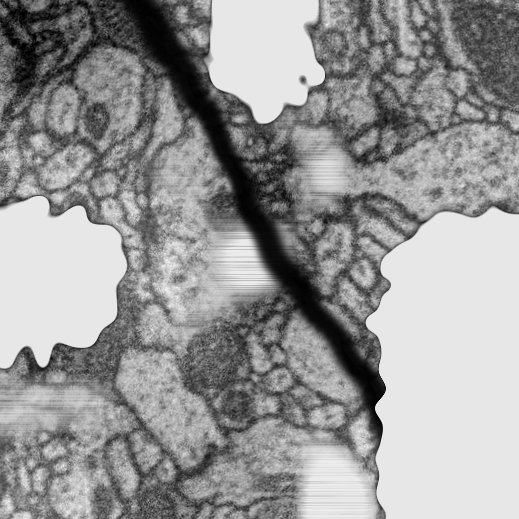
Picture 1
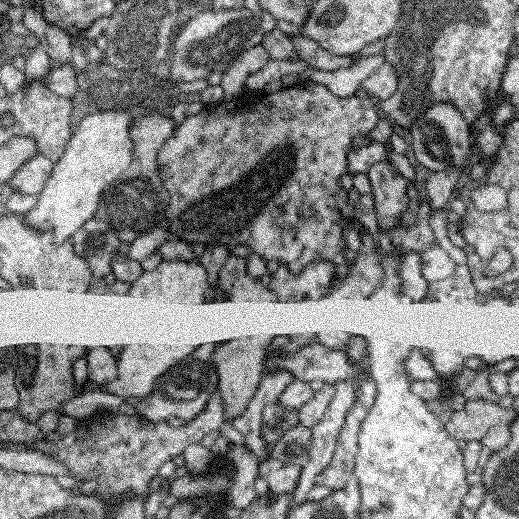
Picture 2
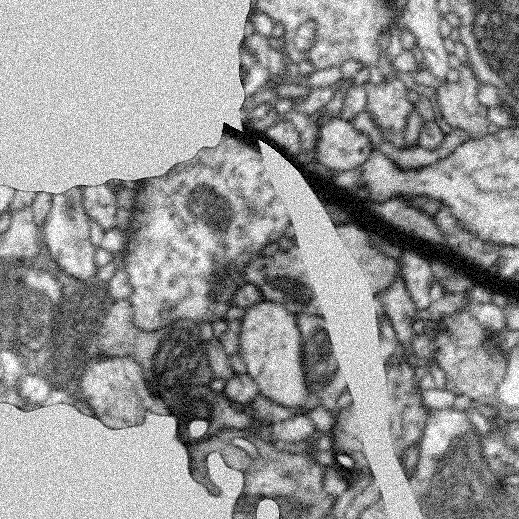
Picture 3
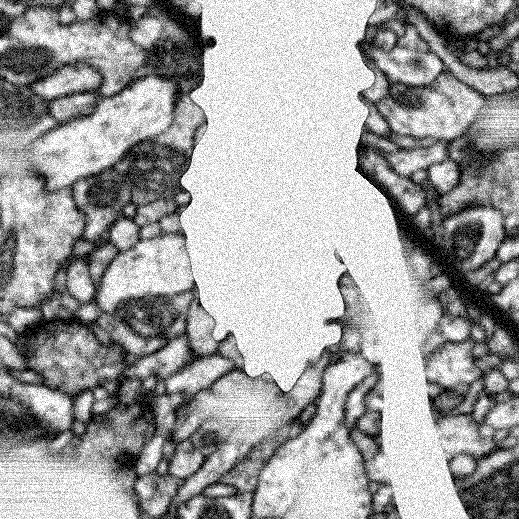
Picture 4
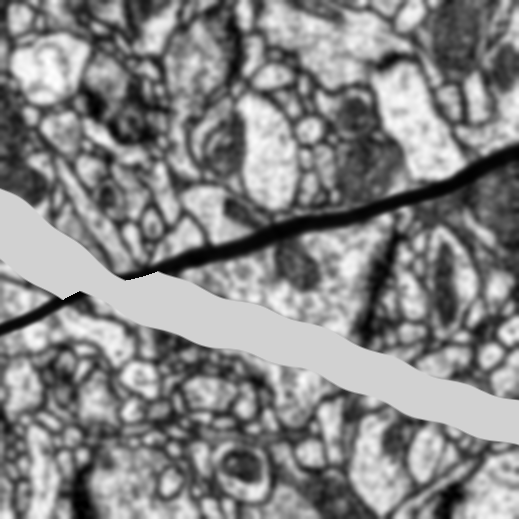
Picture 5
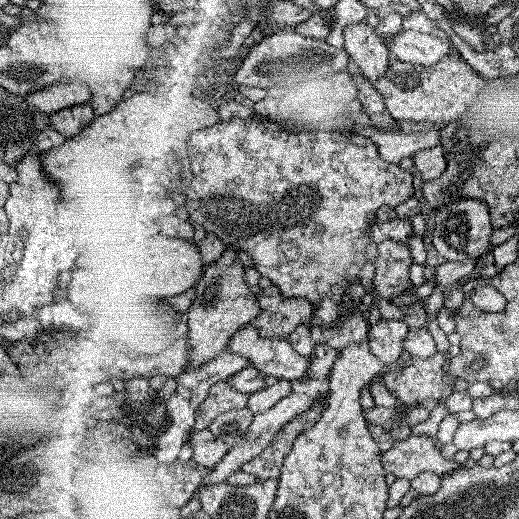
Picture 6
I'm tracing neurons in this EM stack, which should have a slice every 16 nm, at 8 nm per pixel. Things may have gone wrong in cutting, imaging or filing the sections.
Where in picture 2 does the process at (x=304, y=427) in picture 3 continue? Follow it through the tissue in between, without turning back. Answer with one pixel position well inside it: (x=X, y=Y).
(x=103, y=370)

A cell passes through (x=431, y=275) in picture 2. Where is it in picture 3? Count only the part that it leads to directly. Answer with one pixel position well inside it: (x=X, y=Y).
(x=355, y=101)

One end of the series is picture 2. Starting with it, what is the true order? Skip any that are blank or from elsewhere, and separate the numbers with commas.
2, 1, 6, 5, 4, 3

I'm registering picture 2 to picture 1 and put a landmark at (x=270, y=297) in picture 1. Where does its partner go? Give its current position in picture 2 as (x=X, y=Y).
(x=203, y=235)

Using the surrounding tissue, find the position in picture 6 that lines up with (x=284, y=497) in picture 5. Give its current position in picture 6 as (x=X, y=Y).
(x=478, y=183)

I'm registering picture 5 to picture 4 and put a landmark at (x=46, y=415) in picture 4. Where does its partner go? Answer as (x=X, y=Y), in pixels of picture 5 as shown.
(x=147, y=30)

